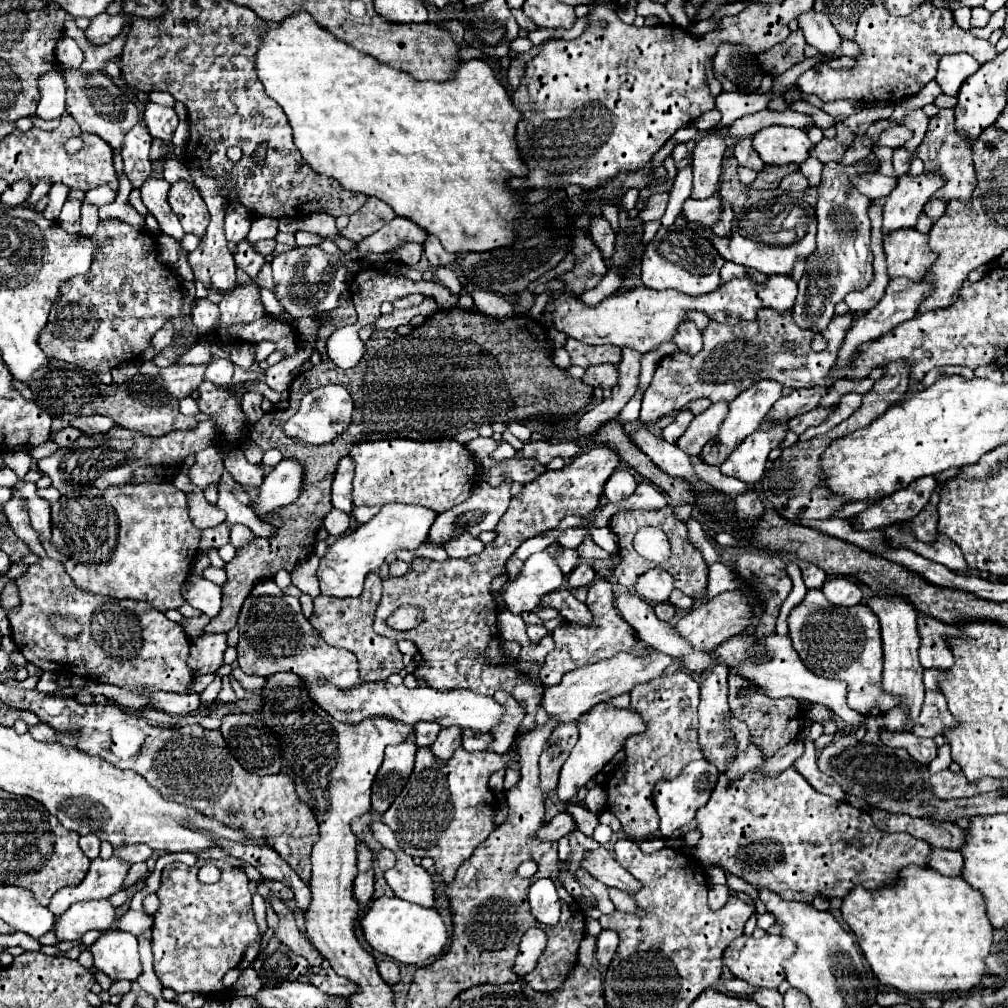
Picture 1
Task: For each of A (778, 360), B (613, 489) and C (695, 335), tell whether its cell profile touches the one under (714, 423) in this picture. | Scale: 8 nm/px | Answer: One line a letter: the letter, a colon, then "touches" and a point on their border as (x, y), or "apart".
A: touches (721, 400)
B: apart
C: apart

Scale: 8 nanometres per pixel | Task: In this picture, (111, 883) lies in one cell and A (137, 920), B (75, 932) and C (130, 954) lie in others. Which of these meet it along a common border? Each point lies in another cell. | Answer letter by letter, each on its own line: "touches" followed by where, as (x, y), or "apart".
A: apart
B: touches (82, 900)
C: apart

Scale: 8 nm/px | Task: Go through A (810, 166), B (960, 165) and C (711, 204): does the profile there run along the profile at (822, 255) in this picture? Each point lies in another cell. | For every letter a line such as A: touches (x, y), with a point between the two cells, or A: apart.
A: touches (820, 175)
B: apart
C: apart

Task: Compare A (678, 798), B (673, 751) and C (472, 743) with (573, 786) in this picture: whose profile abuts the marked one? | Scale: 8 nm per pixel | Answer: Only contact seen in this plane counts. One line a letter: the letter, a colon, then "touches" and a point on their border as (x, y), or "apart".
A: apart
B: touches (643, 723)
C: apart

